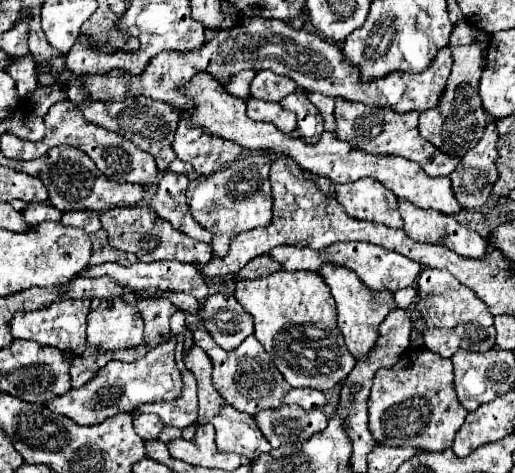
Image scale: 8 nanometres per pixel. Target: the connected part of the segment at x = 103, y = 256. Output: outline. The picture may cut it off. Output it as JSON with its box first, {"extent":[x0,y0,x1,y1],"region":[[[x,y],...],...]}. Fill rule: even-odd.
{"extent":[90,230,138,266],"region":[[[98,230],[98,232],[90,234],[90,240],[92,240],[90,266],[98,266],[98,264],[104,264],[104,262],[116,262],[116,264],[122,264],[122,266],[132,266],[134,262],[138,262],[138,258],[134,258],[134,254],[114,250],[106,242],[106,230]]]}

